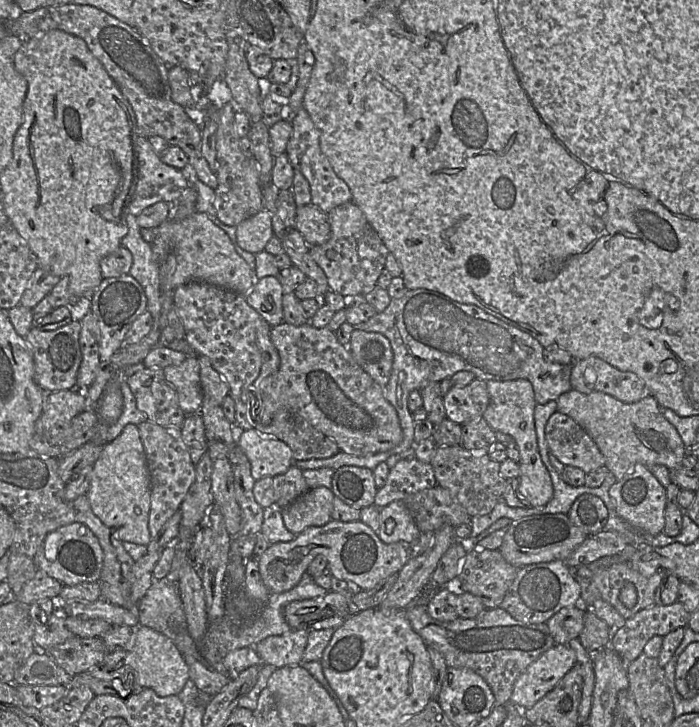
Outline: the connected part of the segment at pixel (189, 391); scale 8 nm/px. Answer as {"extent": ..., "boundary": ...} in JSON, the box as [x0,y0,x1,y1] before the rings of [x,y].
{"extent":[163,355,203,415],"boundary":[[[188,355],[180,365],[163,369],[165,378],[176,391],[179,406],[186,415],[199,413],[203,403],[198,356]]]}

